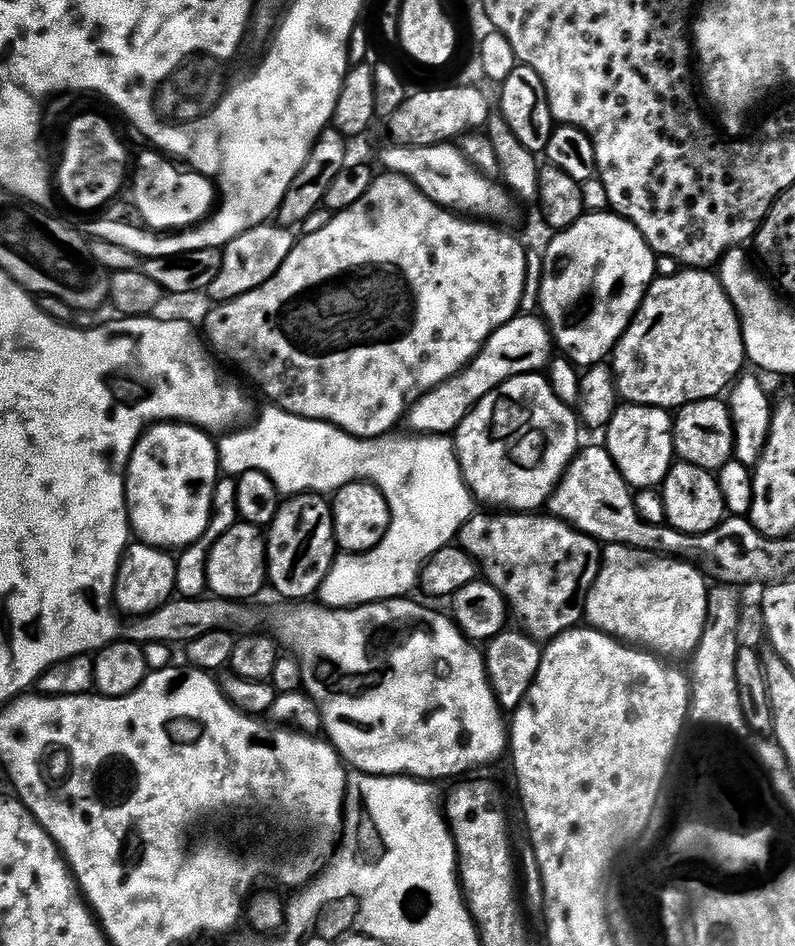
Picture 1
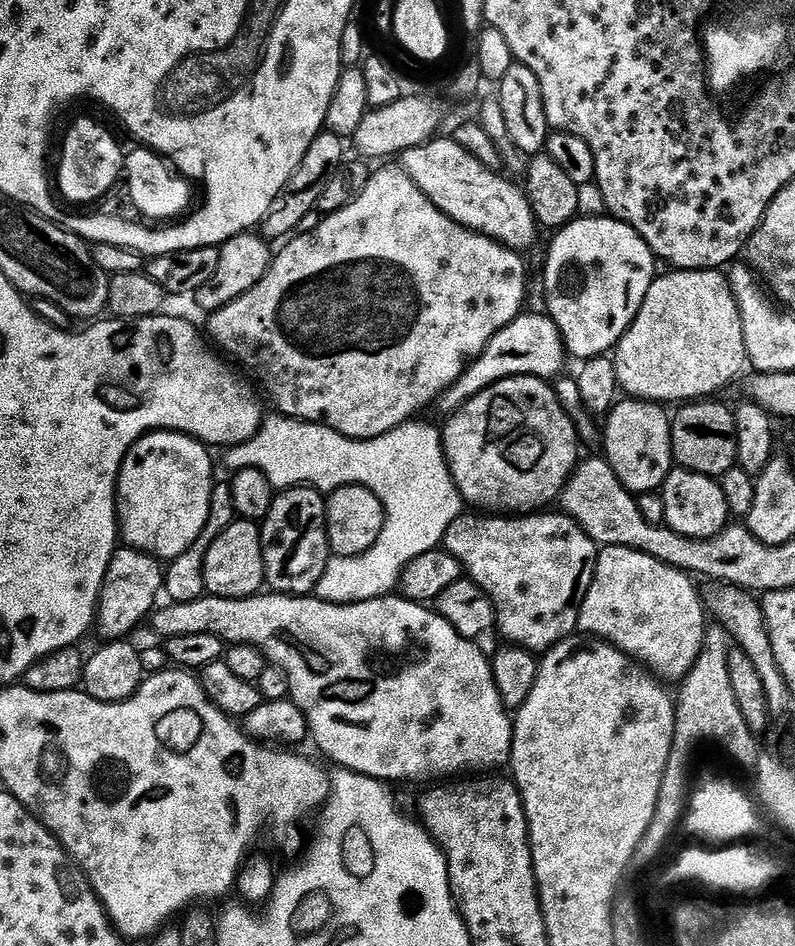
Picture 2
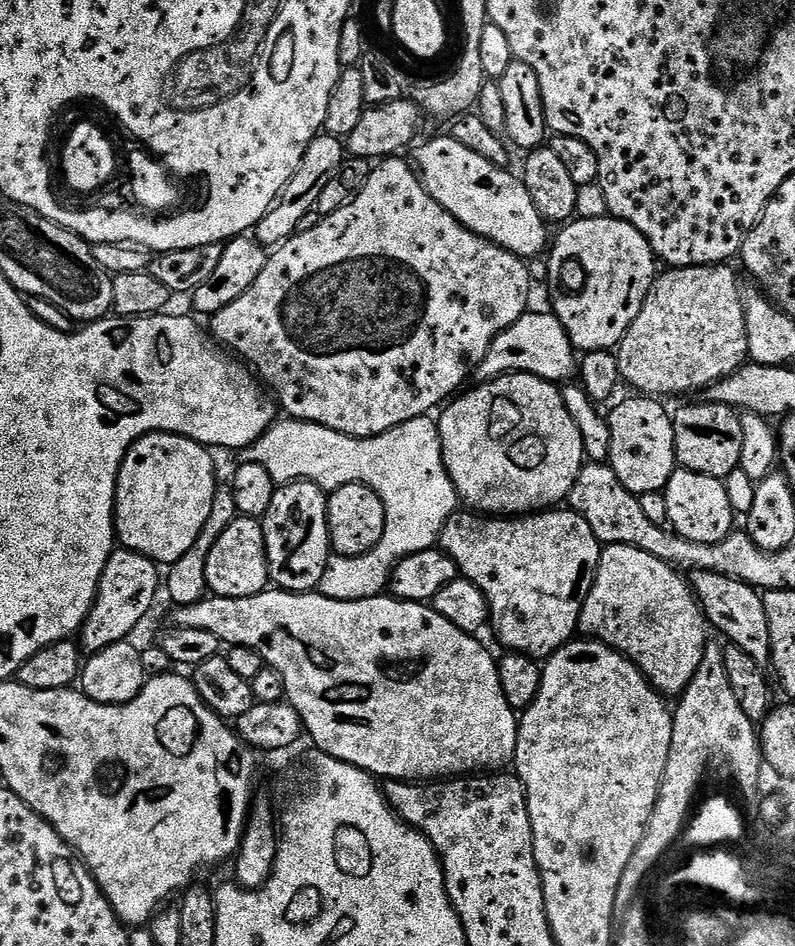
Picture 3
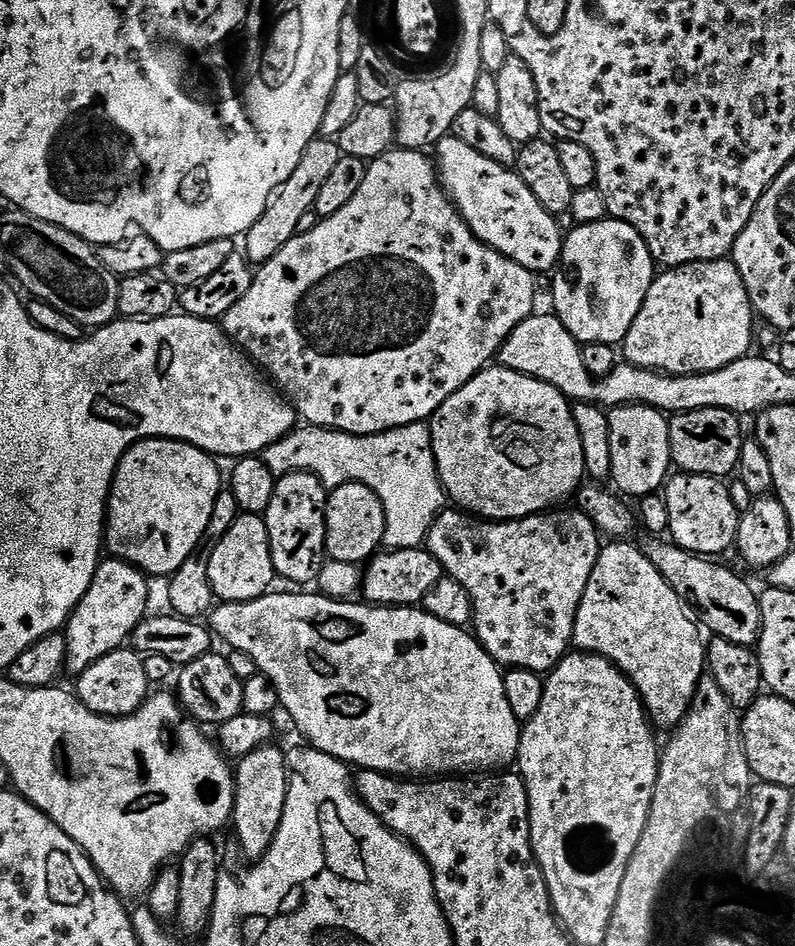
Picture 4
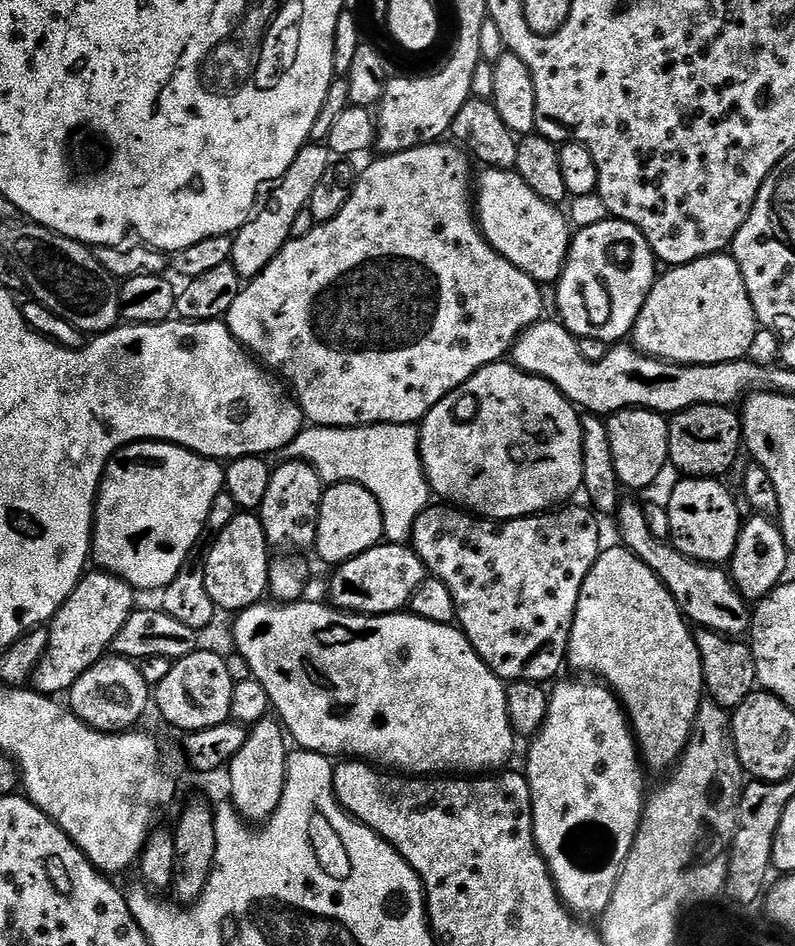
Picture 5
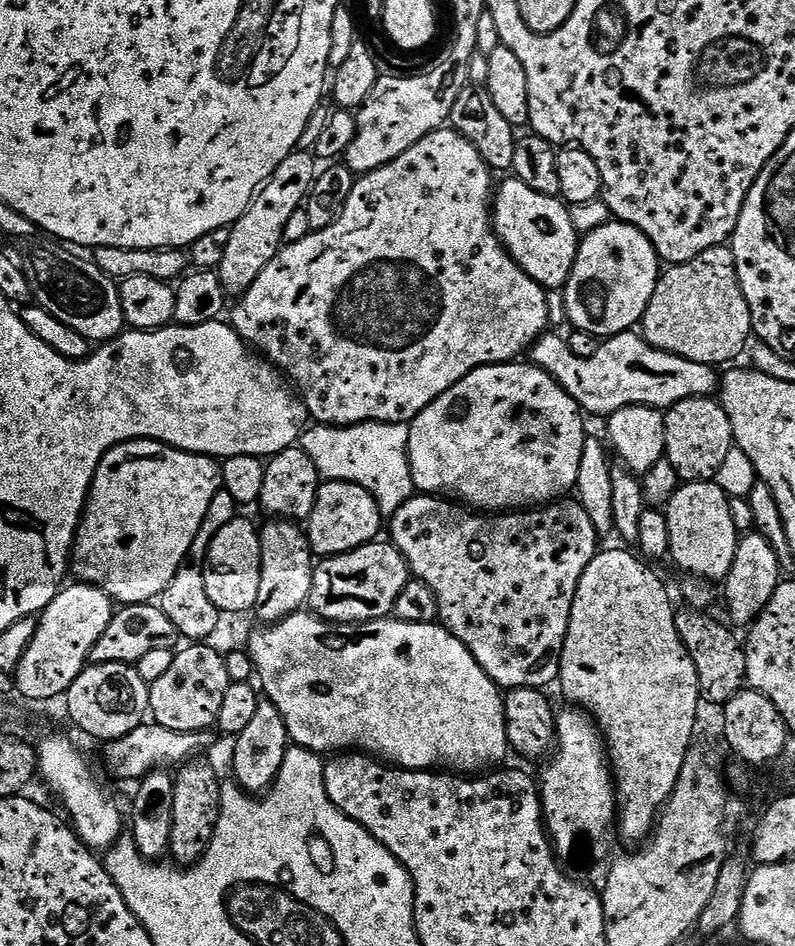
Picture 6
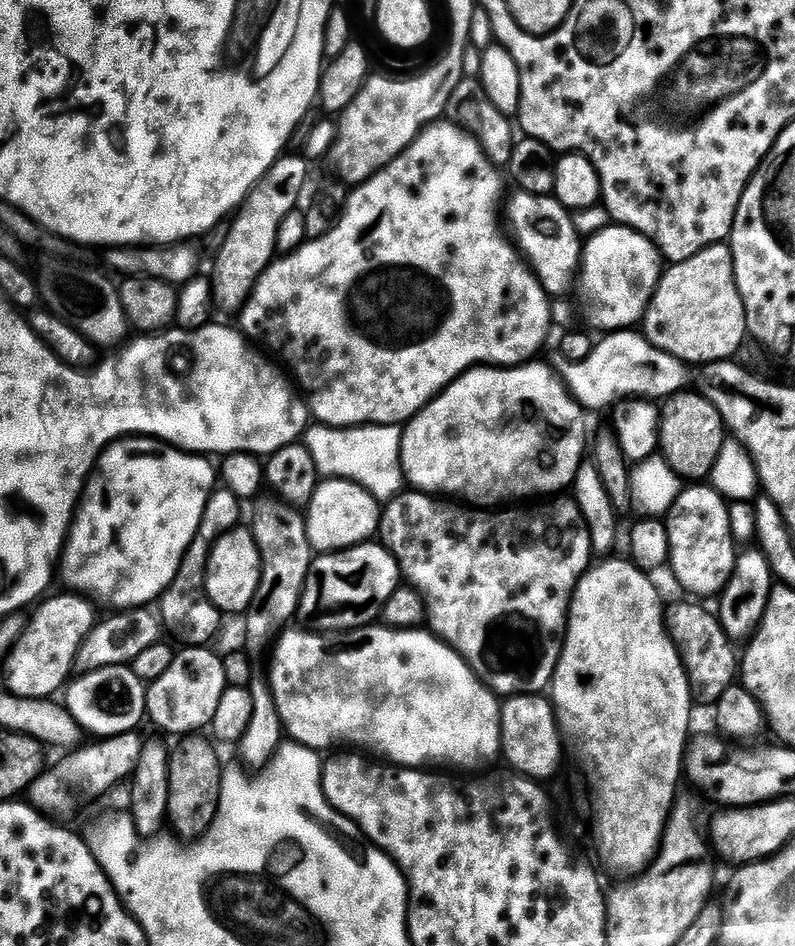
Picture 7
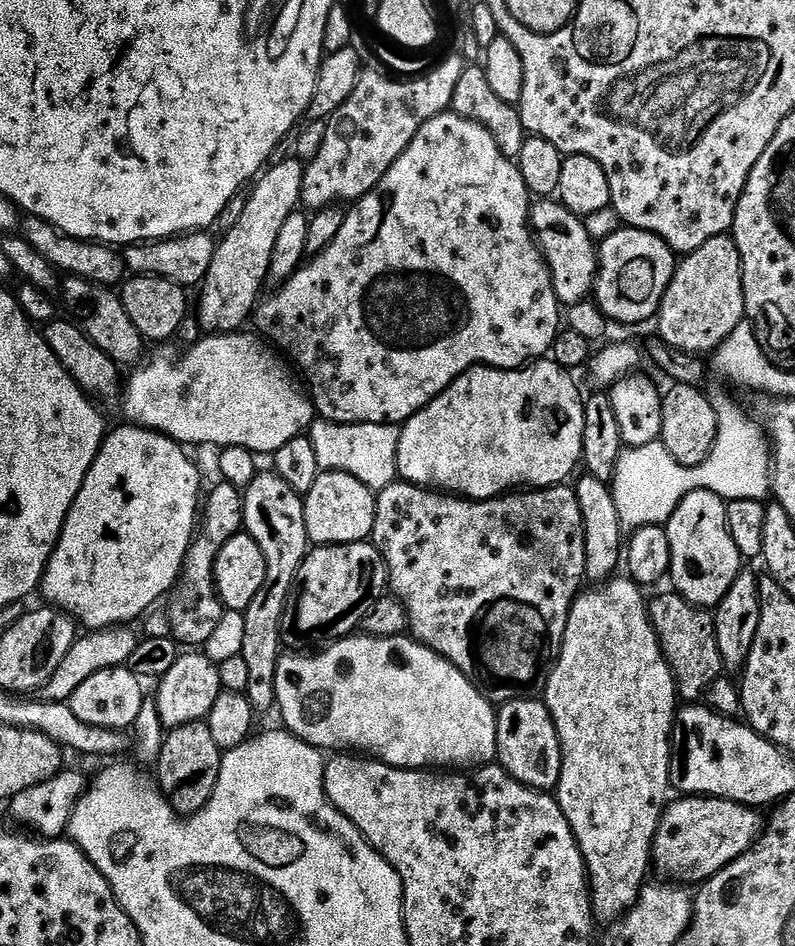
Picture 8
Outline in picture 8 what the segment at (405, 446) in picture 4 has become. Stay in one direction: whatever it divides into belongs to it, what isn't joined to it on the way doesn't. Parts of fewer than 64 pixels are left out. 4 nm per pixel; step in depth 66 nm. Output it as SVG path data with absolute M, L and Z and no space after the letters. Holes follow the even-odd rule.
M317 419L311 425L310 435L314 454L318 454L321 469L326 472L345 472L373 490L390 486L397 479L396 455L401 429L391 424L335 424L332 420Z

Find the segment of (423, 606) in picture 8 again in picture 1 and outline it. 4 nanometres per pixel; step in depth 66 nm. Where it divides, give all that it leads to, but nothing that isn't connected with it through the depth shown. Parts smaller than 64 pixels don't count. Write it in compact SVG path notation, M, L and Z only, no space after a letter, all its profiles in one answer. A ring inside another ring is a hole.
M473 514L458 537L459 547L476 560L483 579L502 593L511 615L524 623L523 631L535 641L547 642L577 627L584 620L584 599L600 572L602 548L598 541L551 514L492 515L496 516Z

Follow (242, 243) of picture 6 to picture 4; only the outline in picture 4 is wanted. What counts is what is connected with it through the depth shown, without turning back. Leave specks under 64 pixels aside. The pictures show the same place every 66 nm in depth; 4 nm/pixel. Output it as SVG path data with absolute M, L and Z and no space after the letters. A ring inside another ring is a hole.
M317 138L310 142L310 146L306 146L302 162L298 162L298 170L294 170L294 174L290 174L290 178L286 178L286 182L276 188L262 218L258 218L258 222L254 222L254 226L250 226L250 230L242 237L242 252L249 265L265 264L274 258L274 254L278 254L278 250L282 250L282 246L286 246L286 242L292 240L302 214L315 209L318 190L322 190L322 182L326 182L326 177L333 172L334 166L338 166L341 155L339 143L332 138Z

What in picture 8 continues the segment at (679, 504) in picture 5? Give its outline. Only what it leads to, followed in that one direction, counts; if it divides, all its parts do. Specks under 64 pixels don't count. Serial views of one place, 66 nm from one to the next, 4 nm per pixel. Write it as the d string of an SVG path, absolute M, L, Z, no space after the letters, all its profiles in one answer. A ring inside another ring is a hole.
M699 489L686 494L666 523L666 535L670 542L670 581L684 600L696 607L712 610L726 598L742 571L742 555L732 537L730 509L718 494Z

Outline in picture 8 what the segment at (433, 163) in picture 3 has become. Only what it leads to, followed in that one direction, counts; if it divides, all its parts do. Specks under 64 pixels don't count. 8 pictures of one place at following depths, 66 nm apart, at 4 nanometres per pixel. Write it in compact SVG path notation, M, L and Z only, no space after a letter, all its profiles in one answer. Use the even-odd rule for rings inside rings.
M540 198L531 205L530 227L544 254L548 273L552 276L554 294L561 305L571 306L587 301L593 295L598 267L598 248L586 230L583 219L552 198Z

